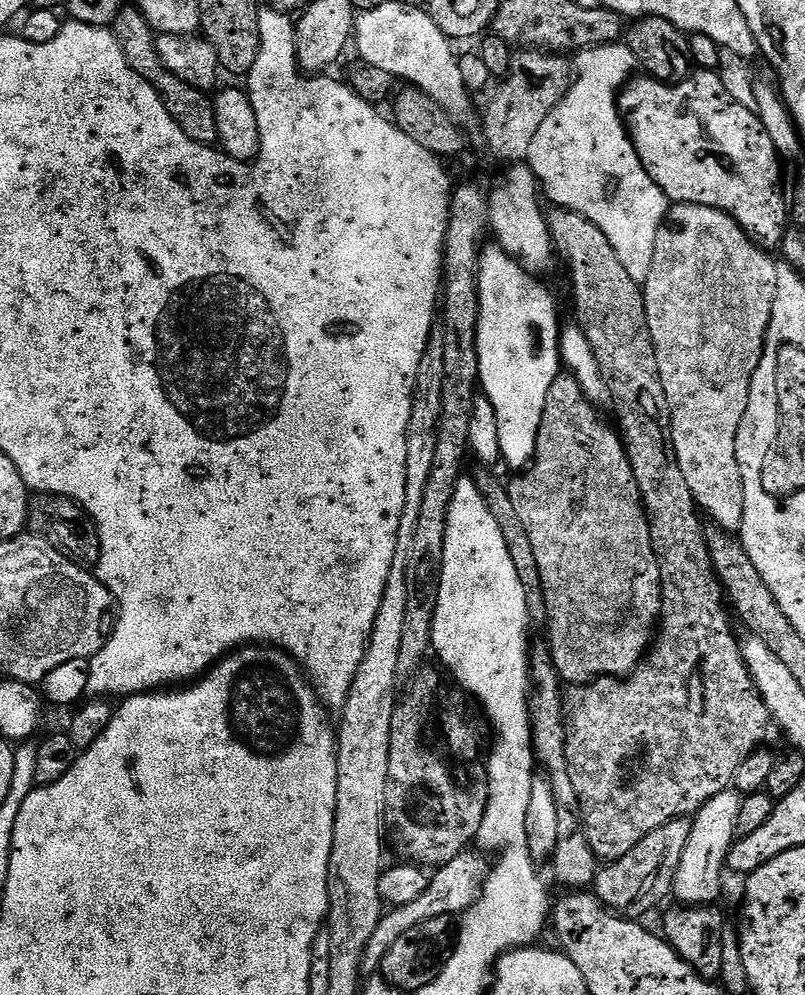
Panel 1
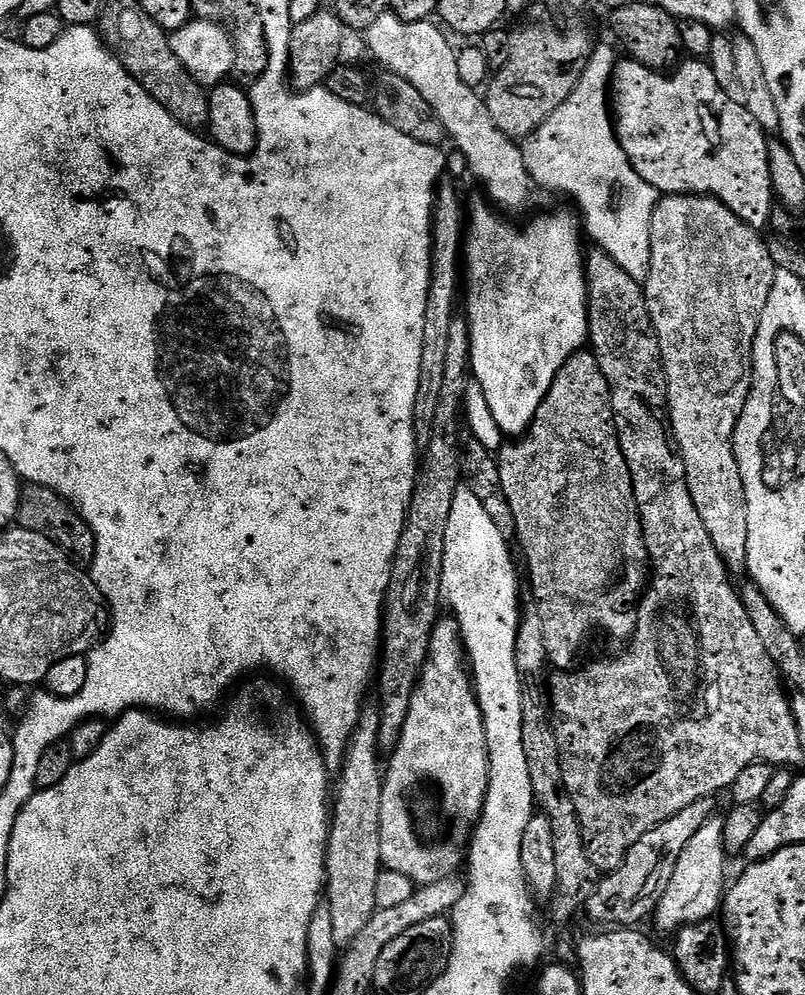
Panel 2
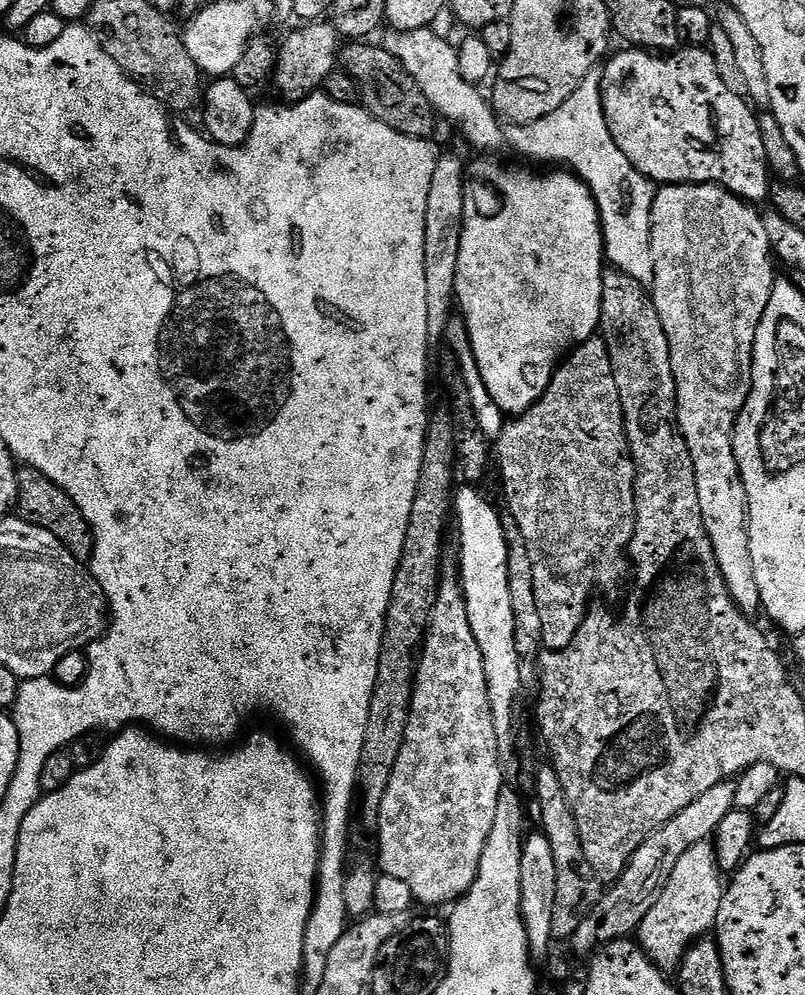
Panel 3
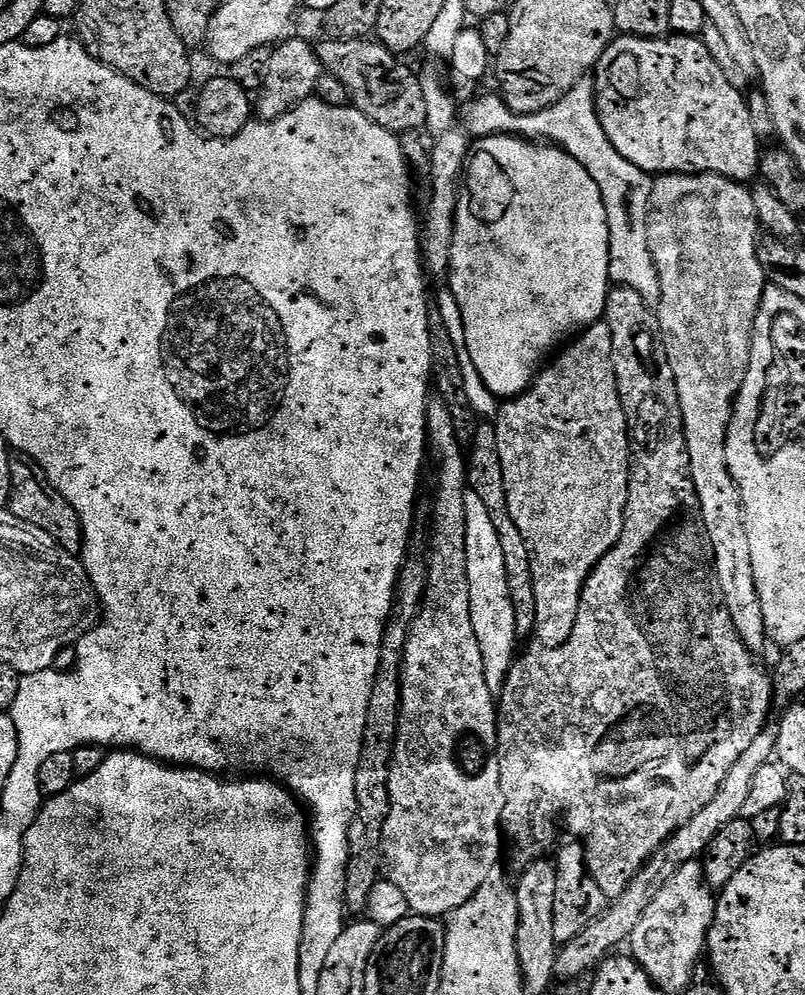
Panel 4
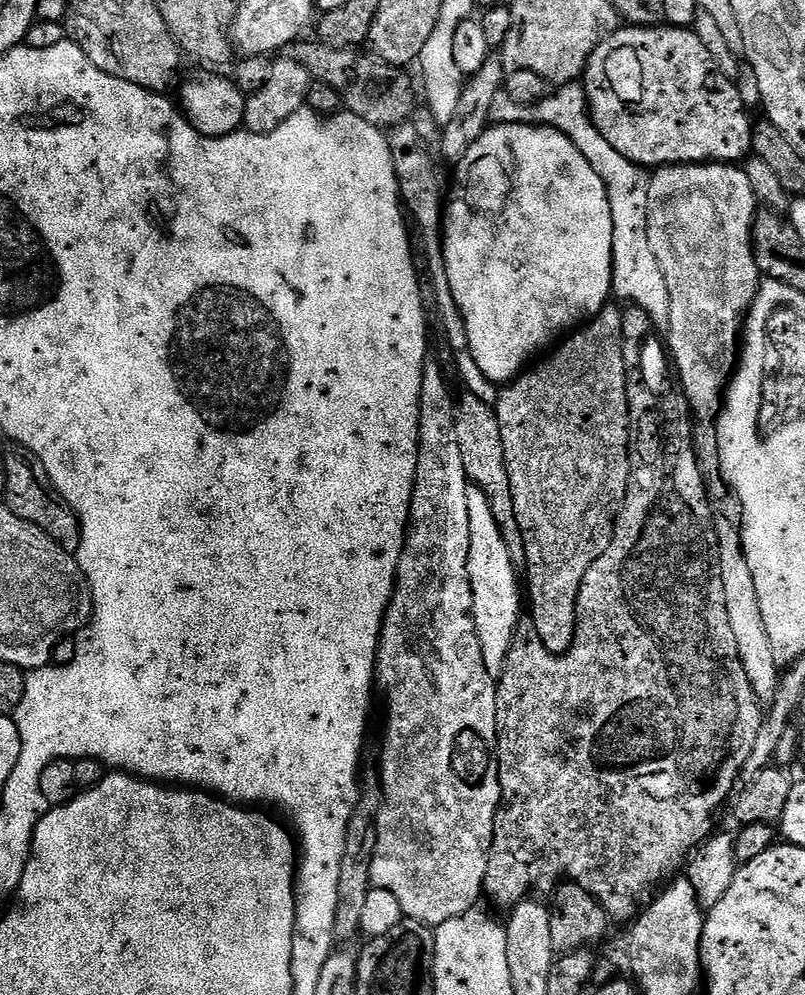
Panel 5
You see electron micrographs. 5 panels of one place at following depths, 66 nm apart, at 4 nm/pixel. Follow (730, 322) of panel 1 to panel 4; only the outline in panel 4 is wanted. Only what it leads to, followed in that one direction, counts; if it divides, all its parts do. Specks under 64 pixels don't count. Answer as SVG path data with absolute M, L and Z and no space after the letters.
M701 172L691 176L660 174L653 179L650 206L648 207L648 245L660 279L658 336L662 341L662 352L664 348L665 354L668 355L666 367L671 370L672 381L676 383L678 390L686 450L690 454L690 474L694 478L694 490L698 494L698 502L700 503L700 521L704 523L704 534L708 538L709 548L712 549L712 559L716 570L716 586L720 598L724 602L724 609L730 614L742 642L753 654L760 654L760 651L763 650L764 644L766 645L766 633L764 631L764 619L762 618L762 602L758 598L758 586L754 582L754 562L750 562L750 538L746 534L746 526L744 525L744 503L740 497L740 487L734 482L726 462L726 438L728 437L728 423L732 421L732 407L736 405L736 396L742 390L742 382L746 382L746 370L750 366L752 331L766 287L762 262L758 262L758 250L756 249L761 236L762 227L759 218L756 217L754 200L751 198L749 189L741 181L731 180L725 176L715 176L709 172Z

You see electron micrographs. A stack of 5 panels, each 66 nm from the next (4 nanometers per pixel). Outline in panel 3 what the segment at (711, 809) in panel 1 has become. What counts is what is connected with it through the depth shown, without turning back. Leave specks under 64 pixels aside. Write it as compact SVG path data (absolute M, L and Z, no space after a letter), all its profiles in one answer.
M708 842L690 846L690 850L678 858L678 866L674 866L674 874L670 874L670 882L666 882L658 902L650 906L650 914L642 918L638 943L644 953L666 974L675 973L679 969L686 950L694 941L709 935L715 929L718 906L725 889L725 885L720 884L720 879L722 873L716 866L715 847Z

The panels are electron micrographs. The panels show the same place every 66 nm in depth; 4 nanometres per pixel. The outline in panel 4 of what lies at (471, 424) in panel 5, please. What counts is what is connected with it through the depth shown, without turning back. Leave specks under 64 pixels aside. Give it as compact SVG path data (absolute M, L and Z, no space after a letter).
M488 422L481 423L475 432L475 438L470 445L466 462L466 482L470 490L478 494L486 512L493 523L494 530L498 533L498 542L502 547L502 558L506 569L507 590L510 593L511 605L514 608L515 634L517 639L529 639L536 629L537 606L533 571L530 570L529 550L526 549L525 539L514 525L510 517L509 503L506 501L505 475L502 474L501 459L498 458L497 432L495 427Z

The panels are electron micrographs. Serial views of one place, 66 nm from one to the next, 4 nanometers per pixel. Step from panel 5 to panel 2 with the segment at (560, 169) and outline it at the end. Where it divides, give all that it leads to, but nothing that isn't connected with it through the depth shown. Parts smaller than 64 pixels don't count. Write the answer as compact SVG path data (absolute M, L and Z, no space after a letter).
M487 203L476 204L470 208L470 215L466 220L466 239L462 245L462 268L466 273L466 292L468 288L468 333L472 339L472 367L470 369L474 380L481 384L482 392L486 396L494 419L501 428L503 435L508 438L520 438L527 432L528 427L534 422L538 414L538 406L542 406L542 398L550 390L558 370L569 360L574 353L581 351L589 343L588 339L588 269L586 267L586 247L580 241L582 236L582 220L575 211L572 212L548 212L545 216L536 216L524 232L519 232L512 224L507 224L495 207Z

